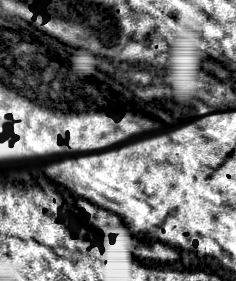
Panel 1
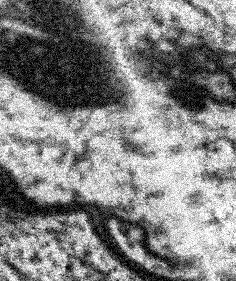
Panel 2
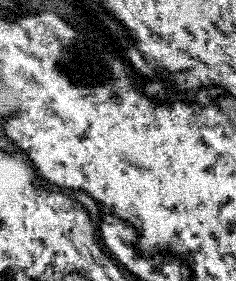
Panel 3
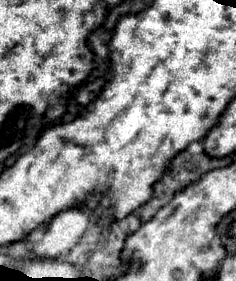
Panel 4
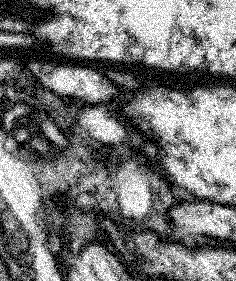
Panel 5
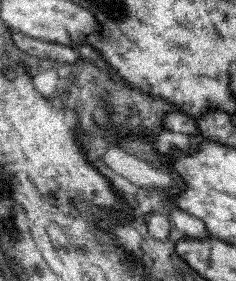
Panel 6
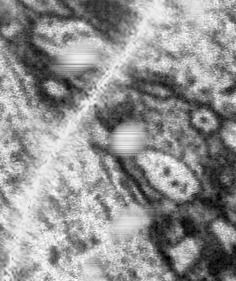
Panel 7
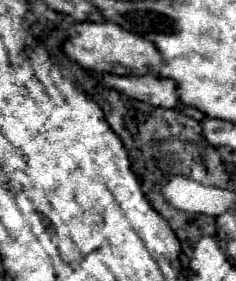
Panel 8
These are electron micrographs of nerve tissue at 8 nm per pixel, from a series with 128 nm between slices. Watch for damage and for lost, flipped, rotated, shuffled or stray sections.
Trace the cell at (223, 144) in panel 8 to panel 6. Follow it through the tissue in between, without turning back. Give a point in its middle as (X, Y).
(176, 122)

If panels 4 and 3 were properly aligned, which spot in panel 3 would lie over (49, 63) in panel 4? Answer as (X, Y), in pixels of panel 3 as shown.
(183, 60)

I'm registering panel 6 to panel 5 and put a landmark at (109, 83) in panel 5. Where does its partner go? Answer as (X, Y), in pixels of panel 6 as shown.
(108, 102)

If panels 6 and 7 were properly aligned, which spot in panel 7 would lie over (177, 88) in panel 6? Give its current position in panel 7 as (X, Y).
(181, 78)

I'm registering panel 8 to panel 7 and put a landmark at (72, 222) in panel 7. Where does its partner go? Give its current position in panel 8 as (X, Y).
(69, 229)

